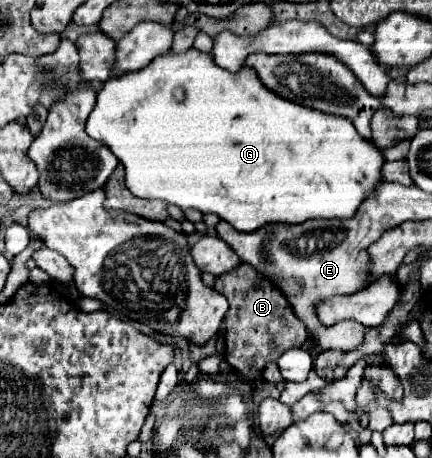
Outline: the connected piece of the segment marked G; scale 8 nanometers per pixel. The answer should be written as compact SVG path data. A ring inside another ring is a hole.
M195 48L175 54L175 52L167 52L159 58L155 58L149 66L141 68L141 72L133 72L133 74L125 74L121 78L109 78L105 82L105 86L101 88L101 92L97 94L97 104L93 108L93 112L89 114L87 120L87 134L99 142L103 142L123 164L125 168L125 186L129 188L129 192L137 198L157 198L157 200L165 200L169 204L179 206L181 210L185 208L195 208L199 212L213 212L217 214L221 220L229 222L231 226L235 226L241 232L255 232L257 228L265 226L265 224L301 224L309 218L351 218L357 208L361 206L361 202L369 196L373 196L377 184L383 182L381 176L381 168L385 164L385 158L381 156L381 150L371 144L369 140L361 138L355 128L353 122L349 118L341 118L341 116L329 116L323 112L317 112L313 108L305 108L299 104L293 104L289 100L283 100L281 96L277 96L275 92L269 92L257 74L253 74L253 68L243 66L237 74L219 68L213 62L211 54L203 54L197 52ZM177 86L185 88L185 100L177 102L173 92Z

